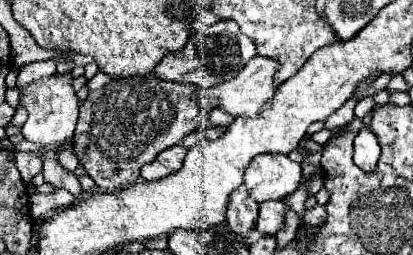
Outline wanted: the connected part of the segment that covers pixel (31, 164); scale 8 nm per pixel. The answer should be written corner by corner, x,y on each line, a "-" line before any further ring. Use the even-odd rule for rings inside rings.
18,152
16,154
16,166
22,174
24,184
30,184
32,178
42,172
42,160
38,158
38,154
28,154
28,152

